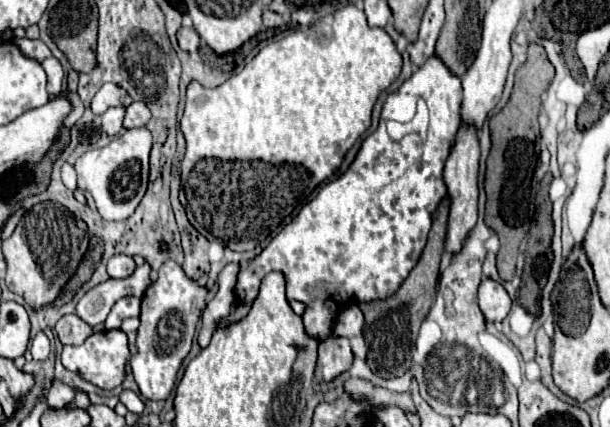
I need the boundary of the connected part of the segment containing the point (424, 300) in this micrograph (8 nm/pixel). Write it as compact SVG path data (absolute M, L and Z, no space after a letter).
M445 197L439 203L439 209L433 215L433 227L429 231L429 241L423 249L423 255L419 263L411 269L407 279L401 283L401 287L387 299L367 301L359 303L363 315L365 315L365 327L363 337L367 343L367 363L373 369L373 373L391 379L399 377L409 371L411 367L411 355L415 349L415 339L419 333L419 327L429 313L429 307L433 303L435 291L437 291L437 279L439 279L439 261L445 251L445 235L447 235L447 217L449 217L449 205L451 199Z

